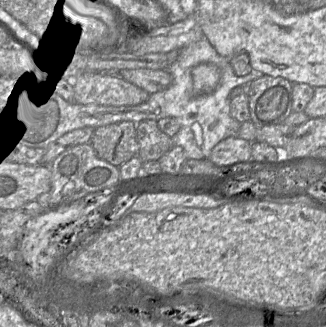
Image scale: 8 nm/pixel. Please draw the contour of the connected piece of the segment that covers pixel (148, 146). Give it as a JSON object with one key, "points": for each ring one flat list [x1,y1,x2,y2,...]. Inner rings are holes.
{"points":[[146,119,136,123,136,135,139,143,137,156,142,162,158,160,174,146,172,137,159,128,156,120]]}

